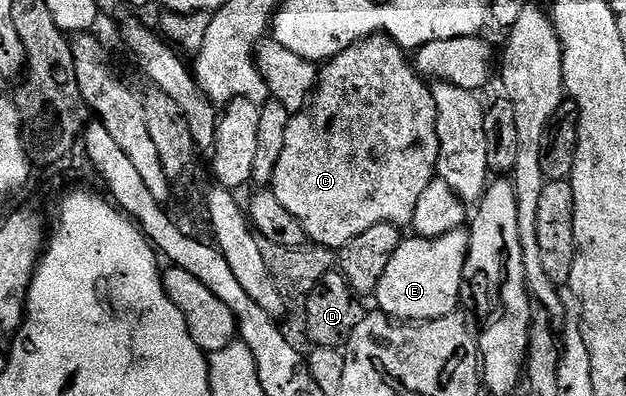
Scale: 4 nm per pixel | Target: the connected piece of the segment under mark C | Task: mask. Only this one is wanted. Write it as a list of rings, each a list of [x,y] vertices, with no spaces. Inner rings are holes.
[[[384,32],[370,34],[360,42],[351,44],[320,67],[317,88],[311,101],[305,109],[290,117],[283,152],[279,155],[279,164],[275,164],[271,189],[279,204],[283,204],[283,208],[287,208],[287,212],[291,212],[291,216],[295,216],[299,224],[303,224],[303,232],[310,243],[326,246],[329,250],[337,252],[348,242],[355,240],[355,236],[367,232],[367,228],[375,228],[375,224],[389,222],[398,228],[408,227],[415,216],[415,204],[419,204],[419,195],[423,188],[427,188],[427,184],[433,182],[437,173],[437,157],[440,155],[436,104],[430,83],[417,73],[411,65],[410,55],[408,58],[405,54],[408,53]]]

